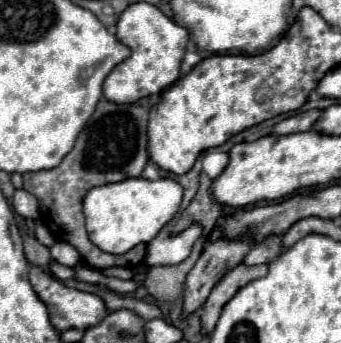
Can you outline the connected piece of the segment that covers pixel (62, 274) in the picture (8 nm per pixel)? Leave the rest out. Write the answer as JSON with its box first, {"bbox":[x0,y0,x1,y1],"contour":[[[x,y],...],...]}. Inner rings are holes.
{"bbox":[50,261,75,281],"contour":[[[55,261],[51,263],[50,270],[54,276],[56,276],[59,280],[62,281],[75,277],[73,268],[61,265]]]}

